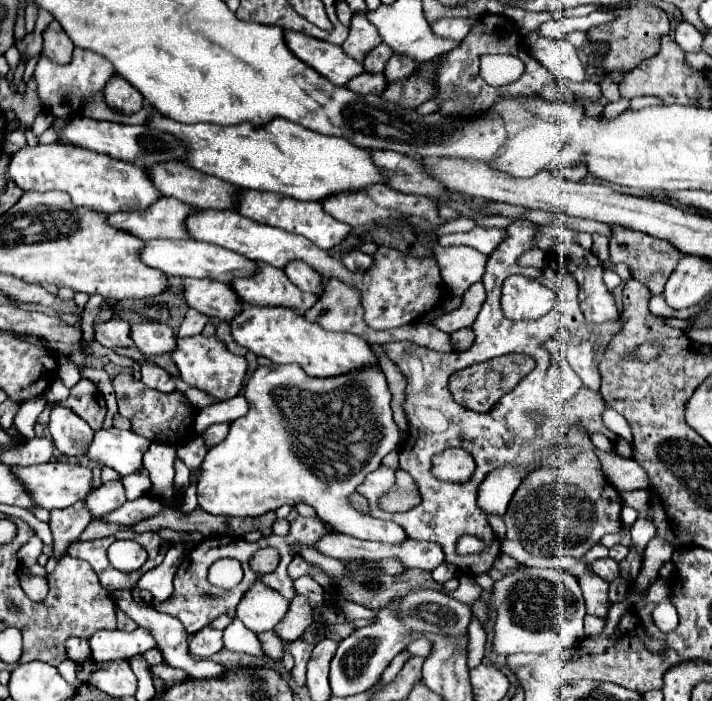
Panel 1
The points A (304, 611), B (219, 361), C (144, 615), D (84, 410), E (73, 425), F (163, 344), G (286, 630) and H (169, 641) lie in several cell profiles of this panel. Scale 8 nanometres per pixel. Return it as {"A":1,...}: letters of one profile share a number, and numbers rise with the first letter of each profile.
{"A":1,"B":2,"C":3,"D":4,"E":5,"F":6,"G":1,"H":3}

